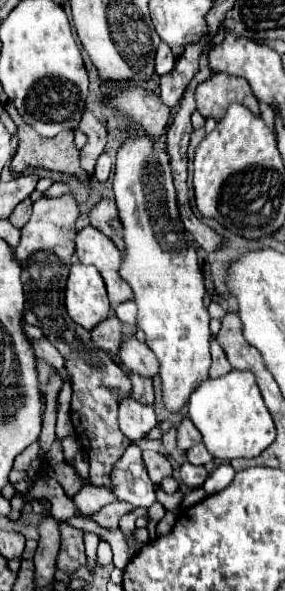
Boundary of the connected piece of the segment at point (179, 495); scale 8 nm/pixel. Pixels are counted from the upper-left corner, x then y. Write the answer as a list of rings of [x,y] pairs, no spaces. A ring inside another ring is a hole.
[[[156,486],[154,492],[156,492],[156,500],[158,500],[166,510],[176,510],[176,508],[180,506],[182,498],[184,498],[184,492],[182,492],[182,490],[178,490],[178,492],[174,492],[174,494],[168,494],[168,492],[164,492],[160,486]]]

